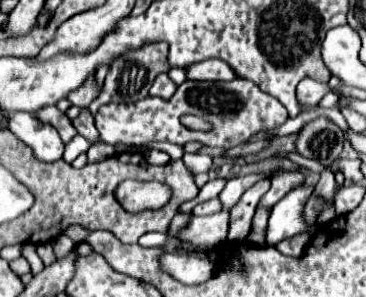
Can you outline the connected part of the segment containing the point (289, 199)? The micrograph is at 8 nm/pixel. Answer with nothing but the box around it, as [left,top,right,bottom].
[265,186,315,246]

